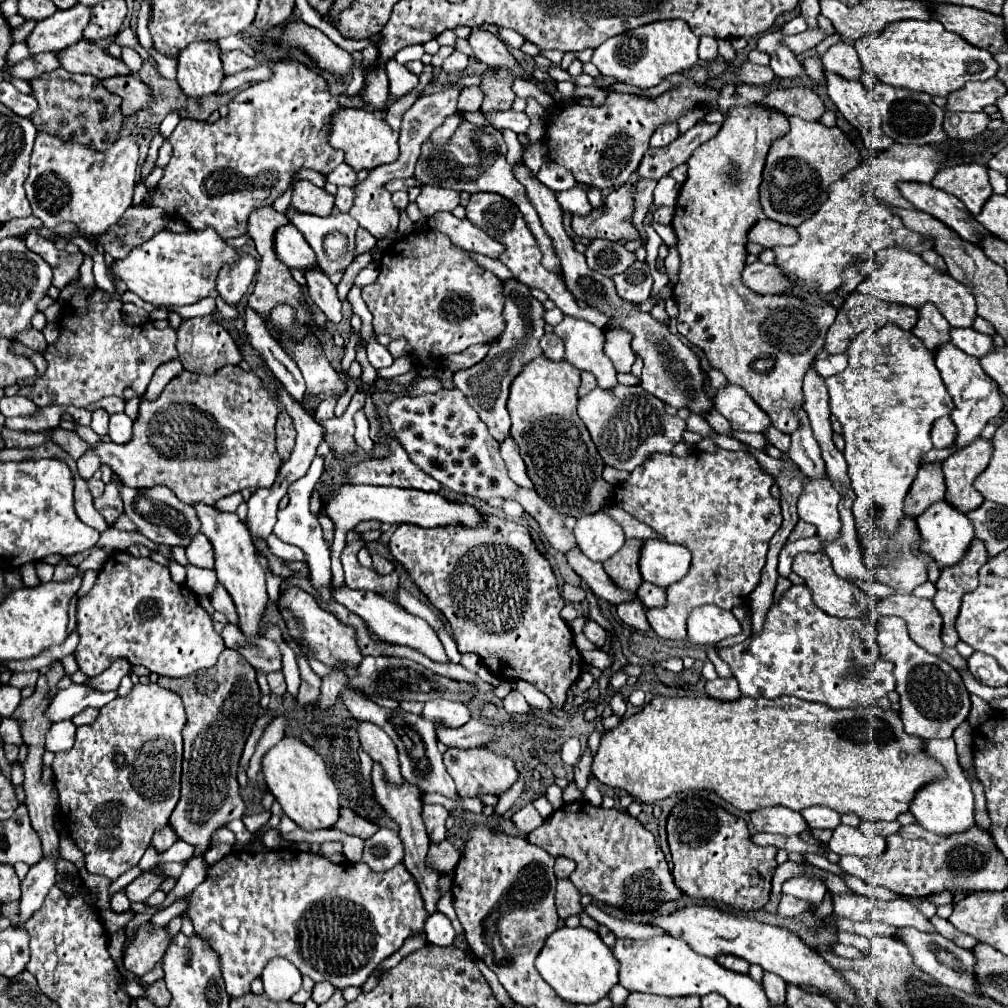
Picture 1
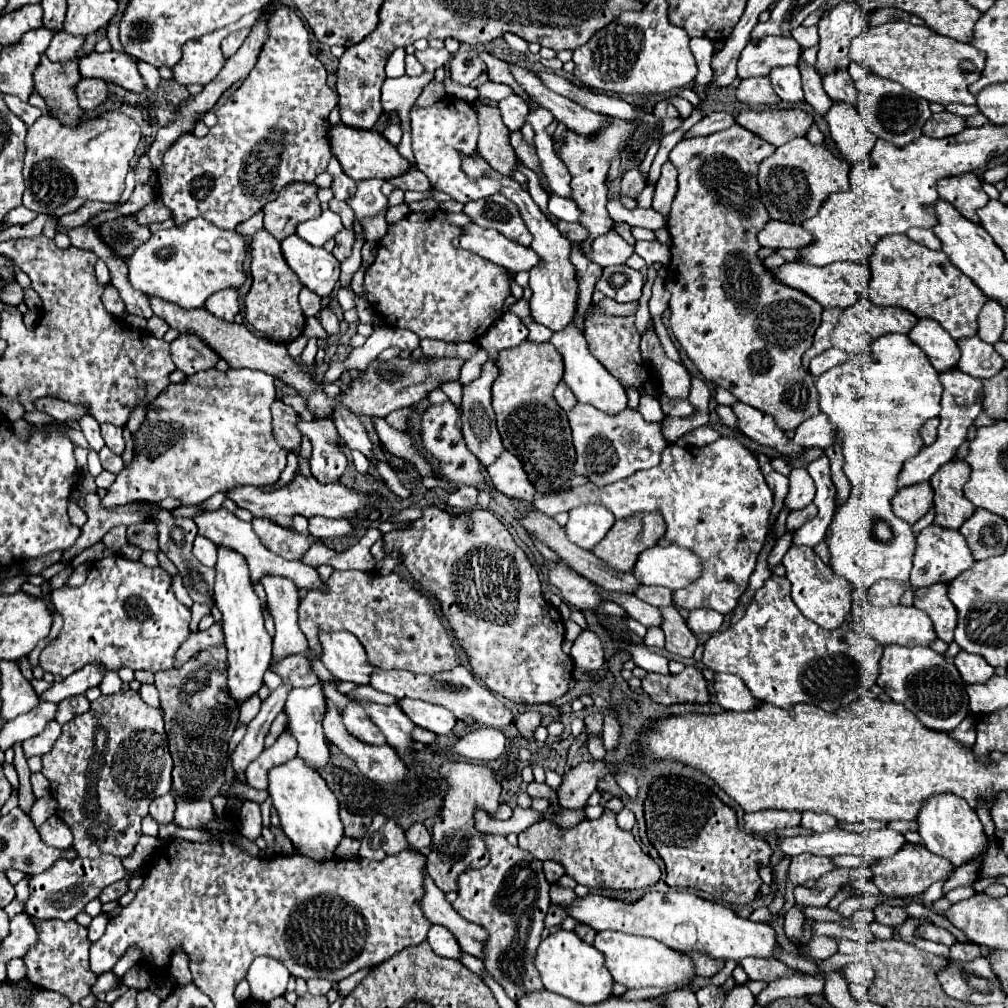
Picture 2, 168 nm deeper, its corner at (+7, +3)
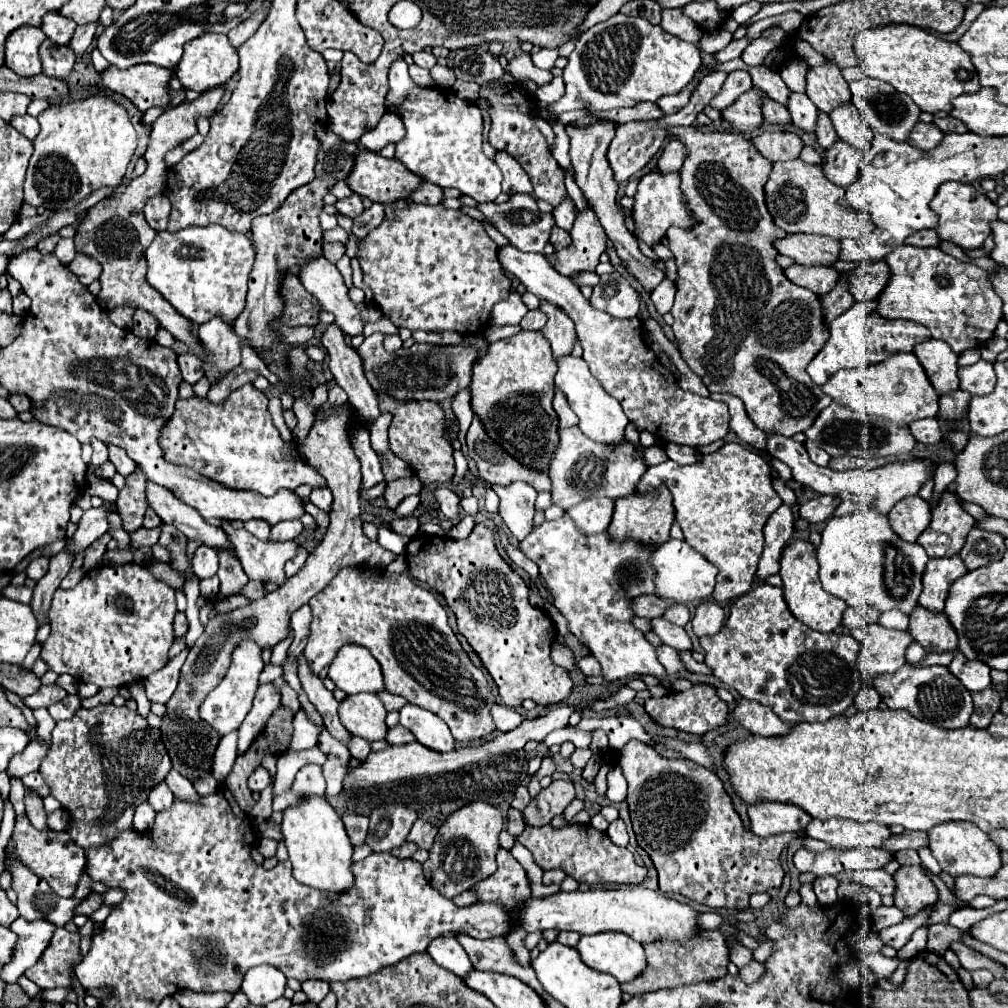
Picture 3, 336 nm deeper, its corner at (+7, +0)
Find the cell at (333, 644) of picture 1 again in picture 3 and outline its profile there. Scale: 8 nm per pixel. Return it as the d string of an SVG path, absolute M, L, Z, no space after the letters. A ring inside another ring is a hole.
M357 645L341 647L329 667L329 679L345 693L379 693L385 689L377 659Z

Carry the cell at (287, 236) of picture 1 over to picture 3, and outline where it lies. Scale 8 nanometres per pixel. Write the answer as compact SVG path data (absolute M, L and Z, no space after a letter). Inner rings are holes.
M321 255L301 269L299 279L305 289L317 297L321 307L335 315L335 323L341 327L343 333L351 337L363 335L365 321L355 303L349 299L343 277L335 265L331 265Z

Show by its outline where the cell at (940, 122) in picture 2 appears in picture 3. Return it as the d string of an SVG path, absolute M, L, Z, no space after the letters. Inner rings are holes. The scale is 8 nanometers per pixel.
M917 123L913 127L913 131L909 133L909 139L907 143L915 149L921 149L921 151L929 151L933 147L937 147L937 143L943 139L943 133L931 125L931 123Z

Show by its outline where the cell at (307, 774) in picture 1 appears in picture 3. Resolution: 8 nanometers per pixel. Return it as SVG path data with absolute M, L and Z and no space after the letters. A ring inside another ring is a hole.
M325 797L305 799L305 803L301 803L299 807L285 811L281 827L285 835L285 847L289 851L289 861L293 865L293 877L299 883L333 895L347 893L353 887L353 845L349 843L341 817L333 811Z

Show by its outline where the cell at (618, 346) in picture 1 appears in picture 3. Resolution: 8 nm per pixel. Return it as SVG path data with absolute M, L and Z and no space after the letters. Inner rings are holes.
M507 245L499 249L499 261L503 269L515 275L529 293L559 307L567 317L573 319L577 341L583 347L583 359L589 365L589 371L603 385L603 389L621 403L623 413L637 431L649 431L661 443L677 443L689 447L709 445L729 433L727 405L723 401L713 401L683 391L677 385L673 371L659 363L659 357L647 345L643 337L643 323L637 317L615 319L605 311L593 309L589 299L583 297L583 293L571 279L565 279L557 271L553 271L543 253L523 253Z

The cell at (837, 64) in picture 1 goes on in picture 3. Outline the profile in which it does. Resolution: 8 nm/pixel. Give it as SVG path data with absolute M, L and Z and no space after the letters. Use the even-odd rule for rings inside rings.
M847 103L845 107L839 107L829 117L831 117L831 123L833 123L841 141L849 143L851 147L855 147L859 151L869 151L871 149L873 131L869 131L869 127L865 127L865 121L857 115L853 103Z

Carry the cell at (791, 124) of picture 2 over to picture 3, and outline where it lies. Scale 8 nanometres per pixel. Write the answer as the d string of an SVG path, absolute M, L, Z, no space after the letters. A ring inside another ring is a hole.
M773 131L773 133L763 133L759 137L753 139L753 145L757 147L757 151L767 157L769 161L789 161L789 159L797 159L803 143L799 139L799 135L795 133L783 133L783 131Z

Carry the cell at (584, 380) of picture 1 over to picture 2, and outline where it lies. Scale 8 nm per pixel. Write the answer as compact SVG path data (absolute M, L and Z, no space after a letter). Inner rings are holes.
M559 382L557 384L557 388L555 388L555 400L557 400L557 404L567 412L567 410L571 410L575 404L577 404L577 398L575 398L575 394L571 392L571 388L565 388L565 384L563 382Z

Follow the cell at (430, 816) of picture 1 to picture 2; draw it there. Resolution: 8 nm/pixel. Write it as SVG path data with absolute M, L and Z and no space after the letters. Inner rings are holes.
M419 822L413 824L411 828L407 828L405 836L407 836L409 848L413 848L413 850L421 850L425 846L431 846L431 834L425 824L419 824Z

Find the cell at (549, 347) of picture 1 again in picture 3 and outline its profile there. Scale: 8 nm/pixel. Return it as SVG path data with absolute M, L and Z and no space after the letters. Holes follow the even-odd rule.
M535 309L535 311L529 311L523 319L521 319L521 329L525 331L539 331L543 325L547 323L547 315L541 311L541 309Z

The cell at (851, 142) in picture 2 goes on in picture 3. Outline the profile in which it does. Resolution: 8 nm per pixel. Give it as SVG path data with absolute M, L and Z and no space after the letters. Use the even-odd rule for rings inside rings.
M837 141L837 147L825 153L823 163L825 177L839 187L851 185L859 177L863 155L865 155L863 151L853 151L853 147L845 147L845 143Z

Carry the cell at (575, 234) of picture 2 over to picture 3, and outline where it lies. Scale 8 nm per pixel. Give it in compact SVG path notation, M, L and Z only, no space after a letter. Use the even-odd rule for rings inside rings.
M553 227L549 241L551 241L551 245L555 247L555 251L565 249L565 247L569 247L569 233L563 231L563 229L559 229L559 227Z

